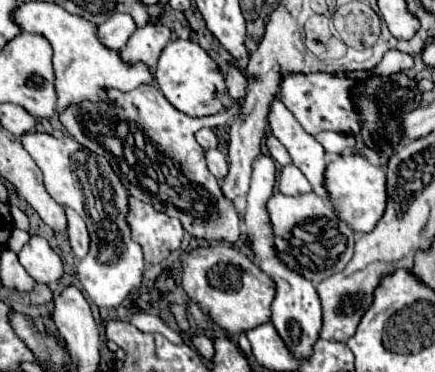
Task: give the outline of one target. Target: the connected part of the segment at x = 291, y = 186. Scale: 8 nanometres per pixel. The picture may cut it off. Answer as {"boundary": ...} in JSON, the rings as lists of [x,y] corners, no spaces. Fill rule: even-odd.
{"boundary":[[[288,165],[280,171],[278,189],[284,195],[300,195],[300,193],[310,193],[312,185],[308,183],[308,179],[304,177],[304,173],[298,167]]]}

